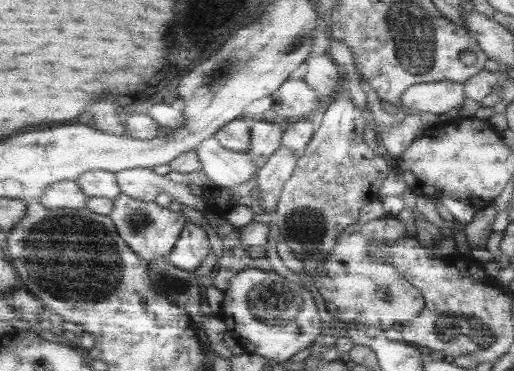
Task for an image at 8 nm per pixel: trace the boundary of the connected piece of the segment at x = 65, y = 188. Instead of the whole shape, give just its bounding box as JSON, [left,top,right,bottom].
[40,180,89,209]

